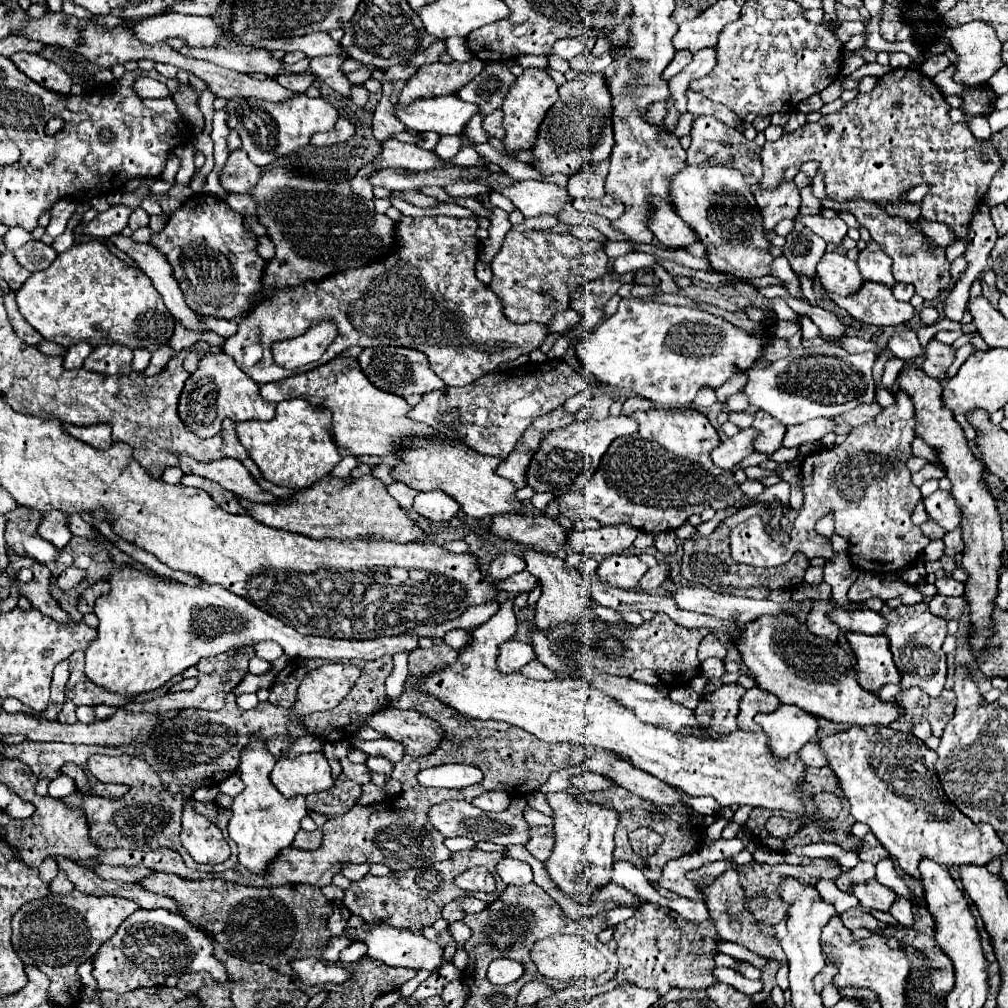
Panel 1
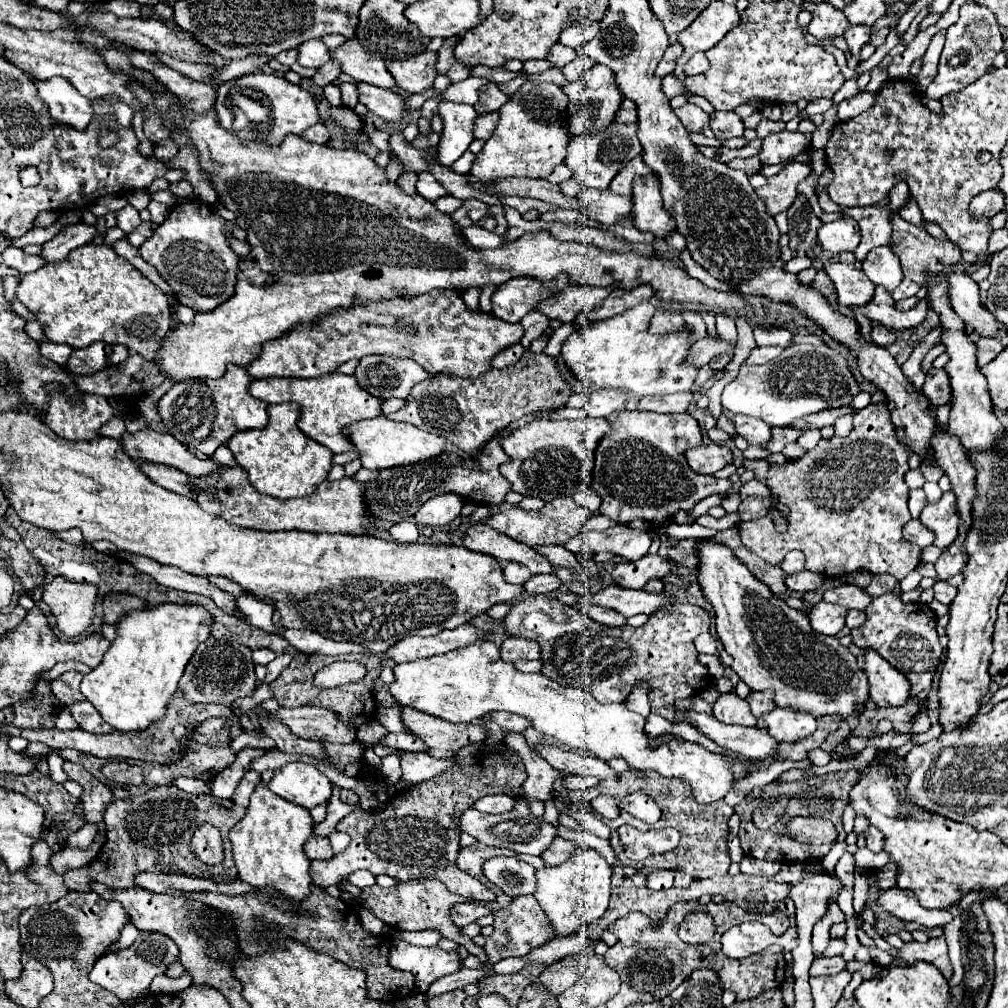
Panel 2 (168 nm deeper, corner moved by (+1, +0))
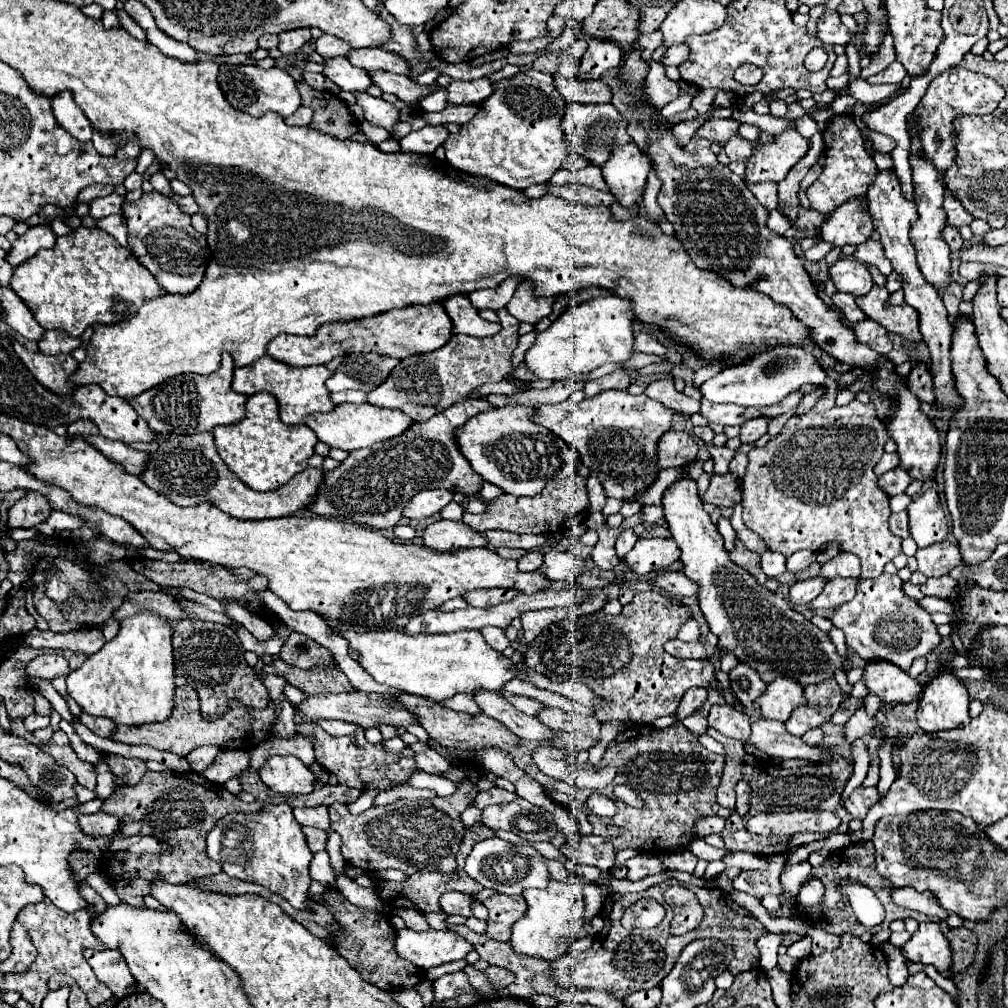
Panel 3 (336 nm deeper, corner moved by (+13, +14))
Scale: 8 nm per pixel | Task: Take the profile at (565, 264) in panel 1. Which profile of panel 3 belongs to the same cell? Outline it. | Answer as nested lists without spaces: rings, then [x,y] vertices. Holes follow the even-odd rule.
[[[508,277],[508,281],[502,281],[496,289],[480,289],[480,291],[470,293],[468,297],[476,309],[498,311],[506,307],[506,303],[510,301],[512,293],[516,291],[520,283],[522,283],[522,277]]]

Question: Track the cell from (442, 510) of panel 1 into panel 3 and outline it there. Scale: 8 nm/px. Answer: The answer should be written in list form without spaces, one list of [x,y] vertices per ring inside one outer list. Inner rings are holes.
[[[446,489],[420,491],[418,495],[414,495],[406,503],[404,517],[408,517],[408,519],[424,519],[424,517],[430,517],[430,515],[442,511],[450,501],[452,501],[452,493],[446,491]]]

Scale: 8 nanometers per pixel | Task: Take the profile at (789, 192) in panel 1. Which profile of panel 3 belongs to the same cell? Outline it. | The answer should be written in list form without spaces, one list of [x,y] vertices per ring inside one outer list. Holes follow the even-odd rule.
[[[786,129],[776,135],[774,143],[760,143],[758,151],[746,163],[744,179],[756,183],[780,183],[788,171],[804,157],[810,141],[804,139],[796,129]]]

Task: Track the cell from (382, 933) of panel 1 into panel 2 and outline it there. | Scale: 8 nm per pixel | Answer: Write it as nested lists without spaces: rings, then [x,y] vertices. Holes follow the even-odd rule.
[[[404,941],[394,943],[390,963],[400,971],[410,971],[416,977],[420,993],[426,993],[436,979],[456,973],[462,967],[462,959],[456,951],[442,951],[440,947],[414,947]]]

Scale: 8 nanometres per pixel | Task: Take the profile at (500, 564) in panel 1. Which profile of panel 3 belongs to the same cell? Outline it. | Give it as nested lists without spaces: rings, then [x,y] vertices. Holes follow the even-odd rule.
[[[528,551],[524,557],[518,559],[520,571],[536,571],[542,565],[542,555],[538,551]]]

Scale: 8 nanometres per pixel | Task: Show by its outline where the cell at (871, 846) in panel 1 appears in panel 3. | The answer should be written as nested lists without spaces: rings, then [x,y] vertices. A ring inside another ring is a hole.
[[[858,787],[844,803],[846,811],[854,817],[854,819],[864,819],[868,809],[880,799],[880,793],[876,787]]]

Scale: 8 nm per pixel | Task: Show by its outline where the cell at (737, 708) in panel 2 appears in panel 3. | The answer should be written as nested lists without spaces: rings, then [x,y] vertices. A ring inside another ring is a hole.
[[[730,703],[712,705],[708,713],[708,723],[720,733],[738,741],[744,741],[750,735],[750,717]]]

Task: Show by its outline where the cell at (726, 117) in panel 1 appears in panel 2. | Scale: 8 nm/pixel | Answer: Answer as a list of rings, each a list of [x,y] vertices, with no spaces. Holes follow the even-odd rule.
[[[716,111],[710,121],[710,127],[712,127],[716,139],[720,139],[720,141],[740,137],[744,131],[744,123],[740,121],[740,117],[730,111],[722,111],[722,113]]]

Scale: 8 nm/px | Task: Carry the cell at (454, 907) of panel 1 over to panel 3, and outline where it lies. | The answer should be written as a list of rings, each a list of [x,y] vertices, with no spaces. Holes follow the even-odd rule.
[[[448,891],[440,897],[440,907],[446,915],[464,915],[470,917],[470,903],[472,897],[468,897],[466,893],[456,893],[456,891]]]

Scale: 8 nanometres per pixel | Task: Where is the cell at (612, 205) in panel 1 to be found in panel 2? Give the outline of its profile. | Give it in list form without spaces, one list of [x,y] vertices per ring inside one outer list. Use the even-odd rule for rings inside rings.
[[[584,189],[580,199],[590,205],[588,217],[594,221],[600,221],[604,225],[614,225],[622,215],[630,213],[632,199],[624,195],[616,195],[610,189],[598,191],[598,189]]]

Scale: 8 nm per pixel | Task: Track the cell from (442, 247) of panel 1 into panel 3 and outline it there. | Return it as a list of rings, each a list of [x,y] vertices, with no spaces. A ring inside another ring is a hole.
[[[408,305],[408,309],[390,309],[388,313],[378,313],[376,317],[364,317],[362,321],[342,321],[332,325],[322,325],[312,337],[292,337],[280,335],[268,343],[266,353],[292,367],[326,365],[332,357],[374,351],[380,355],[404,359],[418,353],[430,353],[448,343],[452,337],[452,321],[442,305]]]

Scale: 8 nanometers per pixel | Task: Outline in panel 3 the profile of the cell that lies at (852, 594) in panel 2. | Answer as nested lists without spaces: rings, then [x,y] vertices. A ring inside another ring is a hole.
[[[820,575],[804,579],[804,581],[796,581],[790,587],[790,601],[794,605],[808,605],[824,589],[826,583],[828,583],[828,579],[820,577]]]

